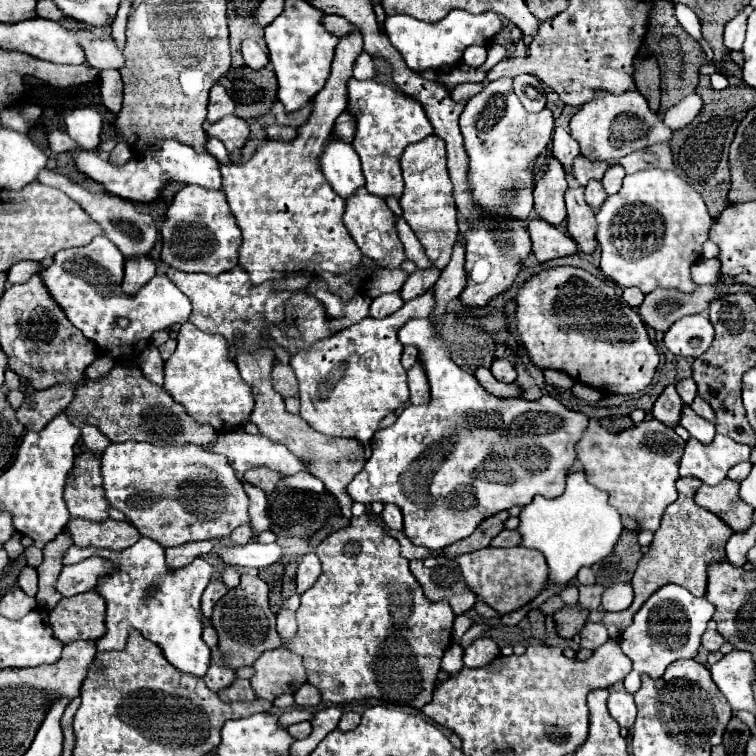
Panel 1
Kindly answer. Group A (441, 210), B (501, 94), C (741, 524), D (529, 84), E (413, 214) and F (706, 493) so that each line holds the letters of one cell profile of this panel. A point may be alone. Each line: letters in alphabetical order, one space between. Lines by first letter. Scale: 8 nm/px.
A E
B
C F
D

